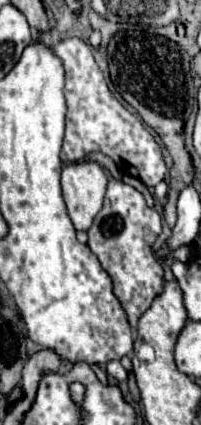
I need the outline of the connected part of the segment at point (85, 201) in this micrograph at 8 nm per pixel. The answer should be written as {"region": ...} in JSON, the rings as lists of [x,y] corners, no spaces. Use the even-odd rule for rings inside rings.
{"region":[[[70,163],[62,169],[62,197],[76,231],[86,231],[102,207],[106,193],[106,171],[94,163]]]}

